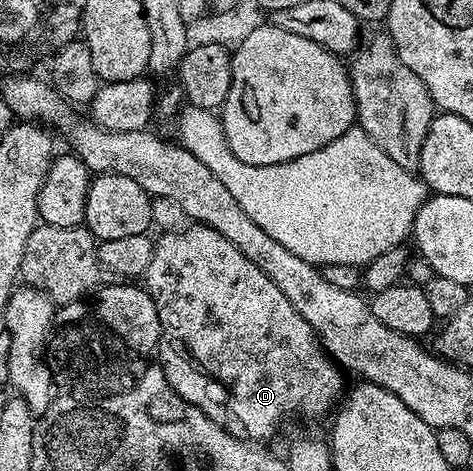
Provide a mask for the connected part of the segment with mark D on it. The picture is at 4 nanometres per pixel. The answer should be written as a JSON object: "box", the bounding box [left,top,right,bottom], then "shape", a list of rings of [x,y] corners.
{"box":[144,223,343,443],"shape":[[[194,223],[181,232],[163,232],[155,240],[152,263],[148,263],[148,271],[144,278],[144,288],[149,291],[152,303],[156,303],[156,315],[160,315],[162,344],[156,350],[156,357],[168,383],[174,388],[176,395],[180,395],[185,401],[204,411],[204,415],[211,417],[234,437],[240,437],[251,443],[269,442],[269,437],[277,435],[278,424],[288,420],[293,413],[299,413],[302,417],[322,417],[326,412],[329,414],[343,400],[343,370],[322,346],[308,319],[304,319],[304,315],[300,315],[300,311],[296,311],[296,307],[288,303],[288,295],[284,295],[284,291],[280,291],[280,287],[276,287],[276,283],[272,283],[272,279],[268,279],[268,275],[264,275],[264,271],[260,271],[260,267],[256,267],[256,263],[252,263],[248,255],[244,255],[244,251],[240,251],[232,242],[224,239],[220,231]]]}

